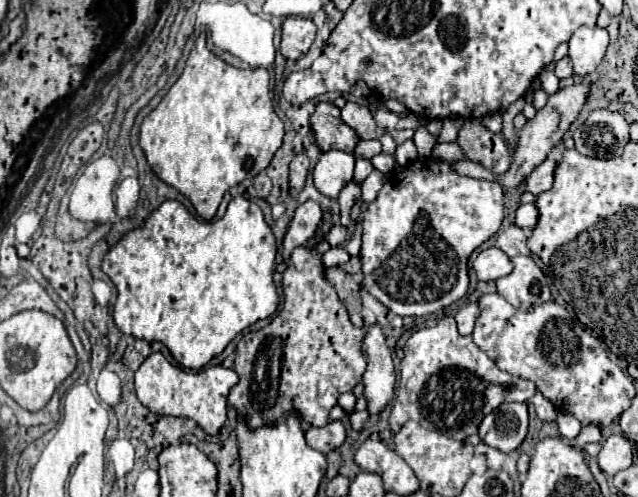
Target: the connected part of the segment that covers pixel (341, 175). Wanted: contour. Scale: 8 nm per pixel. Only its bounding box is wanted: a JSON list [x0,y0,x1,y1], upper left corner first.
[313,149,355,199]

